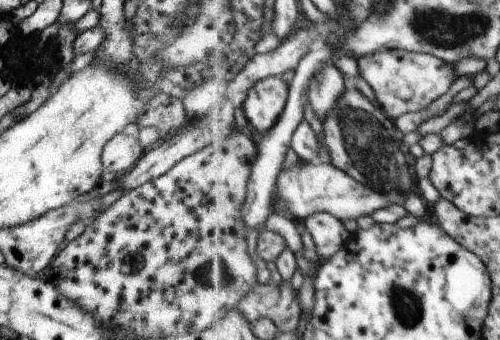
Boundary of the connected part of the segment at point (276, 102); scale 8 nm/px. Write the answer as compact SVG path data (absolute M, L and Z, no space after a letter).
M281 76L261 79L248 93L241 112L243 123L258 132L272 131L288 103L289 86Z

